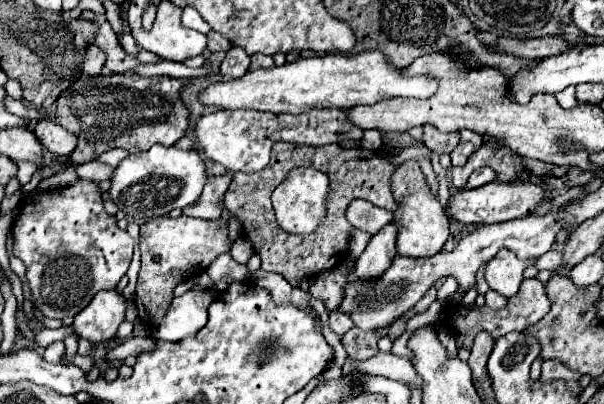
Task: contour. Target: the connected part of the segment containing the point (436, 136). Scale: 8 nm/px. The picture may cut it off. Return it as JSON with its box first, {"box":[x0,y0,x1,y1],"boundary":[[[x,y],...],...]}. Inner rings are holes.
{"box":[423,126,459,154],"boundary":[[[425,126],[425,136],[423,136],[423,144],[433,150],[435,154],[451,154],[455,150],[455,146],[459,144],[459,134],[439,134],[435,128]]]}

